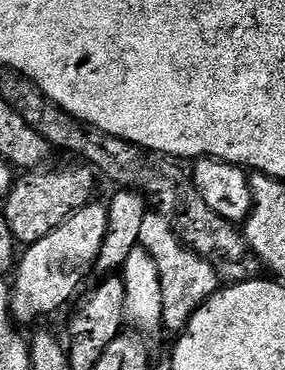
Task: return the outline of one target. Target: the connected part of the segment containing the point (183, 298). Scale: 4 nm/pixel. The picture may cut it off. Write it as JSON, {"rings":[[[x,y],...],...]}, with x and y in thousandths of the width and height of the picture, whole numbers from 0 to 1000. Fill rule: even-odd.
{"rings":[[[519,573],[491,605],[491,649],[484,659],[512,673],[533,692],[533,703],[547,703],[547,724],[561,724],[561,778],[568,781],[568,878],[589,895],[635,897],[653,889],[667,873],[670,854],[681,851],[709,824],[740,805],[768,781],[772,754],[765,738],[744,724],[744,714],[723,700],[705,697],[698,686],[684,686],[639,657],[607,611],[596,608],[596,592],[565,573]]]}

